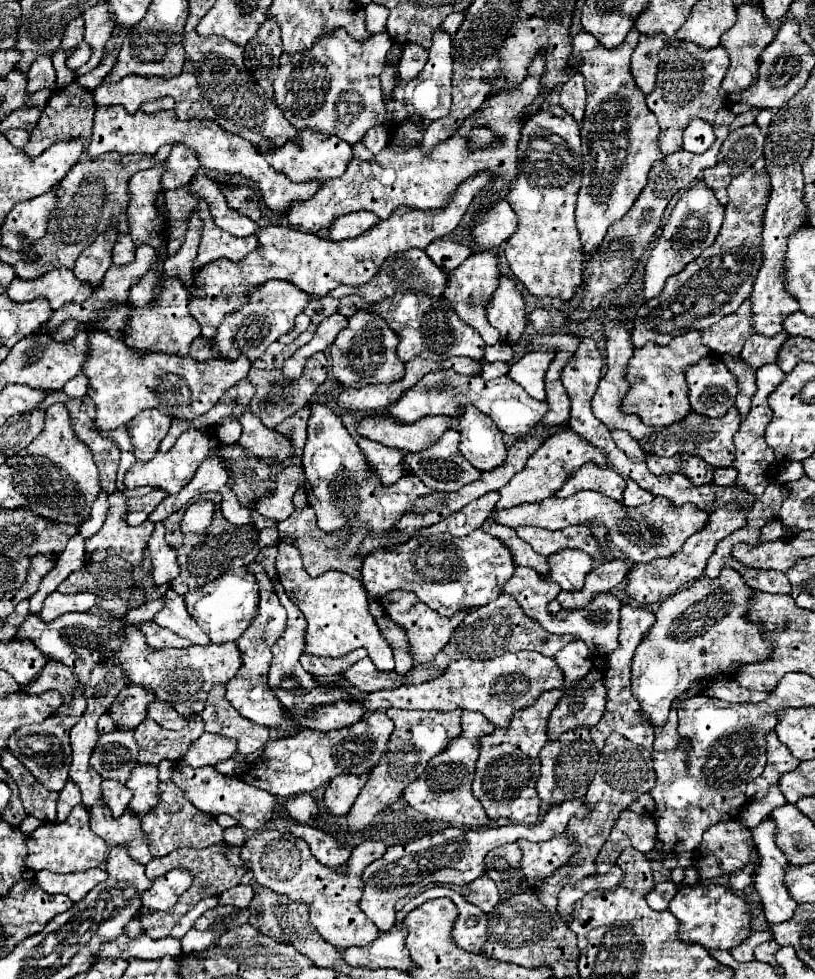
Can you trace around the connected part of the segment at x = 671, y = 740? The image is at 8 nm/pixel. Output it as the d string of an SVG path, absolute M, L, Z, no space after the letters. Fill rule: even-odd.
M673 702L667 724L663 728L655 728L655 744L653 750L663 752L663 750L671 750L675 748L679 736L677 736L677 704Z

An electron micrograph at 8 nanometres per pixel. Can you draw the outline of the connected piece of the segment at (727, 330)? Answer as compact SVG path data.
M745 300L737 312L701 330L701 342L717 354L739 358L745 340L751 336L751 330L751 304L749 300Z

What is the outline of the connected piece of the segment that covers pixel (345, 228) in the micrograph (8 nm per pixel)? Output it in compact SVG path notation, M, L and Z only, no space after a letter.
M353 212L349 216L339 216L333 222L333 228L329 230L329 240L341 242L341 240L351 240L367 232L369 228L377 226L379 218L373 212Z

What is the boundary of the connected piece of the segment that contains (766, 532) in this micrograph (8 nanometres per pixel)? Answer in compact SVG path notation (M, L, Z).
M773 518L773 520L769 520L769 522L761 528L759 544L763 544L763 542L775 542L775 540L779 540L781 536L783 536L783 524L781 524L777 518Z

